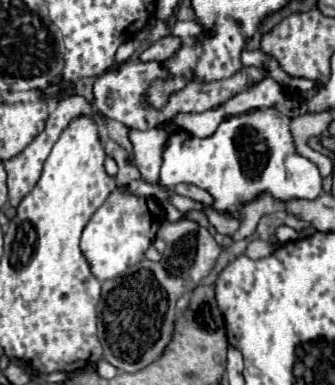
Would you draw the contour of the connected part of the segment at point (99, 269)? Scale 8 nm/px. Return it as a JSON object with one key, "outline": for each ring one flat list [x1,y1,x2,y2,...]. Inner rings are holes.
{"outline":[[116,187,108,195,108,199,96,209,96,213,90,217,82,231,80,249,90,265,92,275,98,281,108,281,124,273,128,267,140,263,146,249,154,241,162,221,164,209,158,199,138,197,134,193,128,193,126,187]]}

